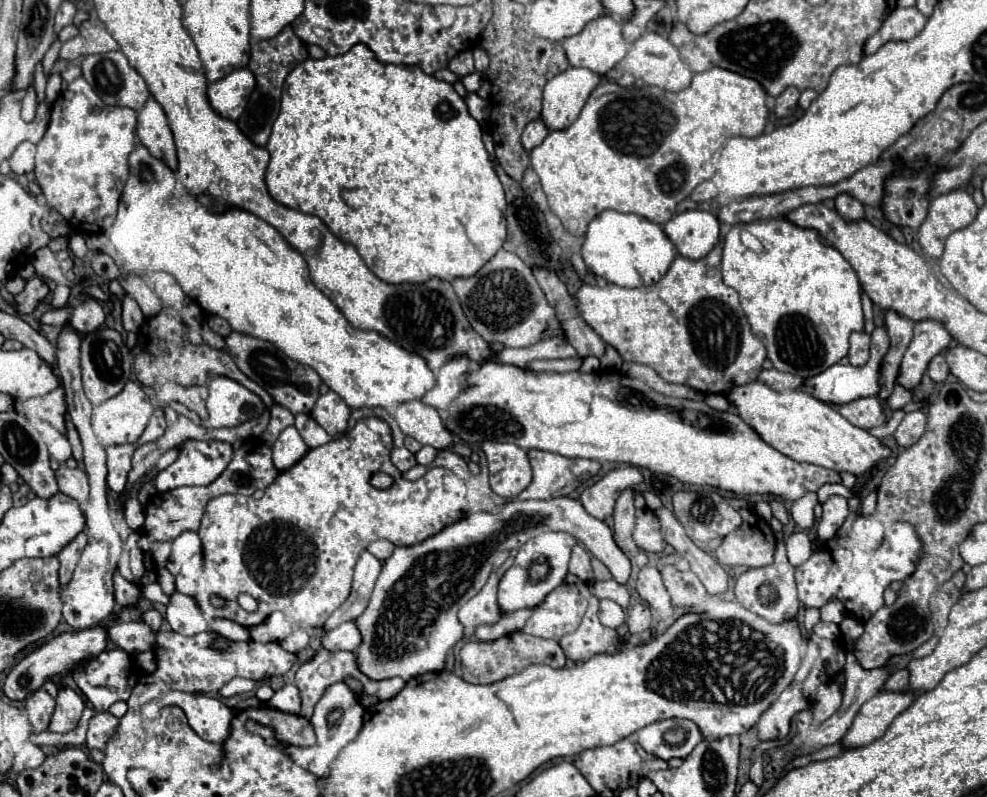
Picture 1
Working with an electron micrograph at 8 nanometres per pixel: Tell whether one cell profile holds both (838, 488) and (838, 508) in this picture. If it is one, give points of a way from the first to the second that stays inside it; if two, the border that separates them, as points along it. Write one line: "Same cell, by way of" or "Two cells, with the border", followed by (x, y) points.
Two cells, with the border (822, 504), (824, 504), (830, 497), (833, 497), (834, 495), (841, 495), (842, 497), (845, 497), (847, 500)

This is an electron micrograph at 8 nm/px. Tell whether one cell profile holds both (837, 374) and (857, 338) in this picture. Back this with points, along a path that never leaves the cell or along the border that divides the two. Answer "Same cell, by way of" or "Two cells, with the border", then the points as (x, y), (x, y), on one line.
Two cells, with the border (850, 364), (858, 367), (863, 367), (869, 361), (869, 352), (871, 350), (871, 335)

